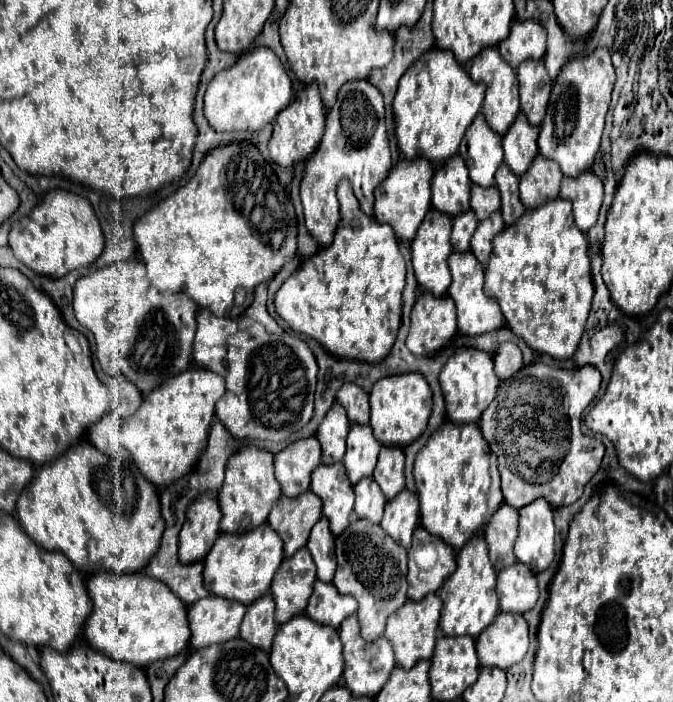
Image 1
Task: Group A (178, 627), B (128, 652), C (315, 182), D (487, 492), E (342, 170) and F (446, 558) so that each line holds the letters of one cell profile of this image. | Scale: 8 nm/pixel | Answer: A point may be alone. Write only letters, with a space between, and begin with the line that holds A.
A B
C E
D
F

